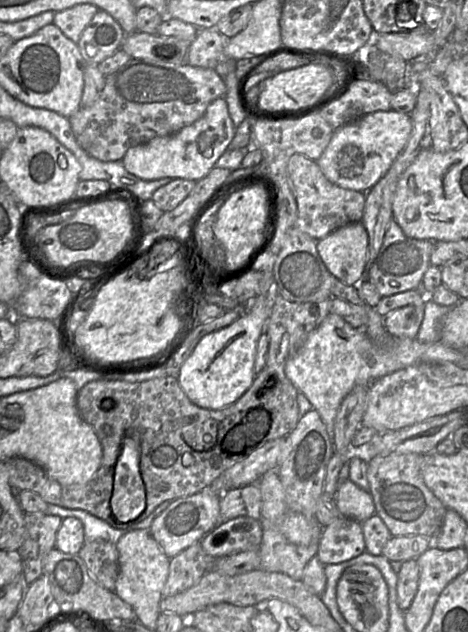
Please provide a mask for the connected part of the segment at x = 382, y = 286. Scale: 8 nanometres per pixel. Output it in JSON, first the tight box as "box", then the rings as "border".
{"box":[367,218,433,297],"border":[[[394,218],[386,230],[379,253],[367,273],[371,282],[382,297],[402,293],[408,290],[421,289],[421,283],[430,263],[433,242],[414,239],[406,236]]]}

